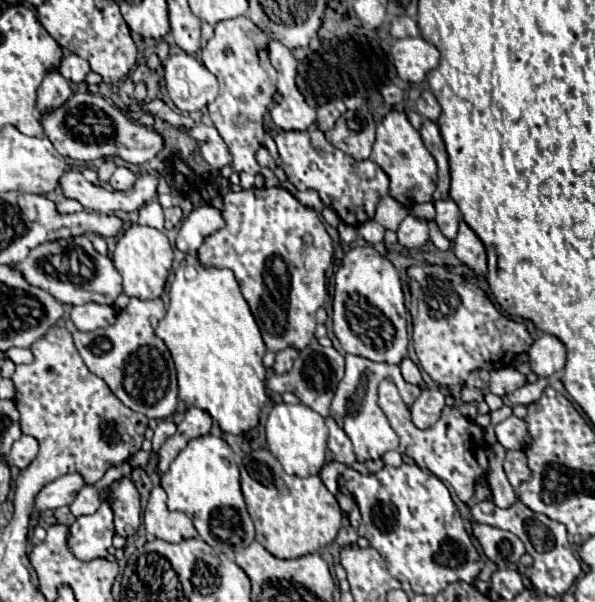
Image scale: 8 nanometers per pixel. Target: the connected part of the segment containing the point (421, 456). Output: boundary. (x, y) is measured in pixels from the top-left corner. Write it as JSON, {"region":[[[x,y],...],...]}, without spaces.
{"region":[[[388,378],[382,380],[378,394],[380,394],[378,406],[382,408],[382,412],[390,420],[390,426],[394,428],[394,432],[400,438],[400,454],[410,456],[420,468],[426,466],[442,482],[448,482],[454,488],[456,496],[464,504],[468,504],[472,500],[474,486],[478,484],[478,480],[486,478],[490,472],[490,466],[488,466],[490,446],[484,438],[484,428],[480,428],[476,422],[472,422],[468,416],[464,416],[456,406],[444,406],[440,420],[434,426],[420,430],[412,424],[410,408],[402,402],[398,388],[394,386],[392,380],[388,380]]]}

